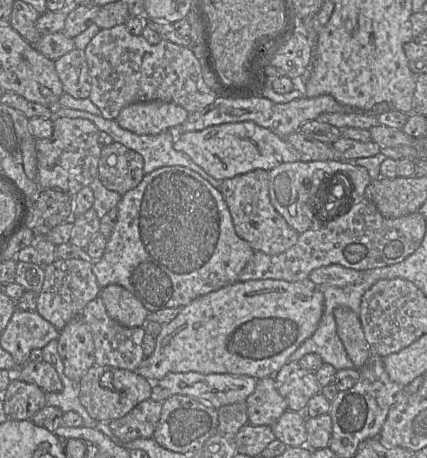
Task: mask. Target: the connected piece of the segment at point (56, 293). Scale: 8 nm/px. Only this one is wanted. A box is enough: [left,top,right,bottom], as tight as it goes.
[36,257,101,331]

